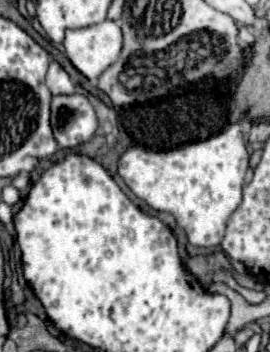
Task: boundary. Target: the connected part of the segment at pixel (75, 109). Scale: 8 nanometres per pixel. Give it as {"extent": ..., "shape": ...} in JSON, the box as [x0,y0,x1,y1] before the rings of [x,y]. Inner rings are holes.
{"extent":[50,96,98,148],"shape":[[[54,96],[50,108],[50,126],[60,148],[76,148],[94,136],[98,120],[86,96]]]}

